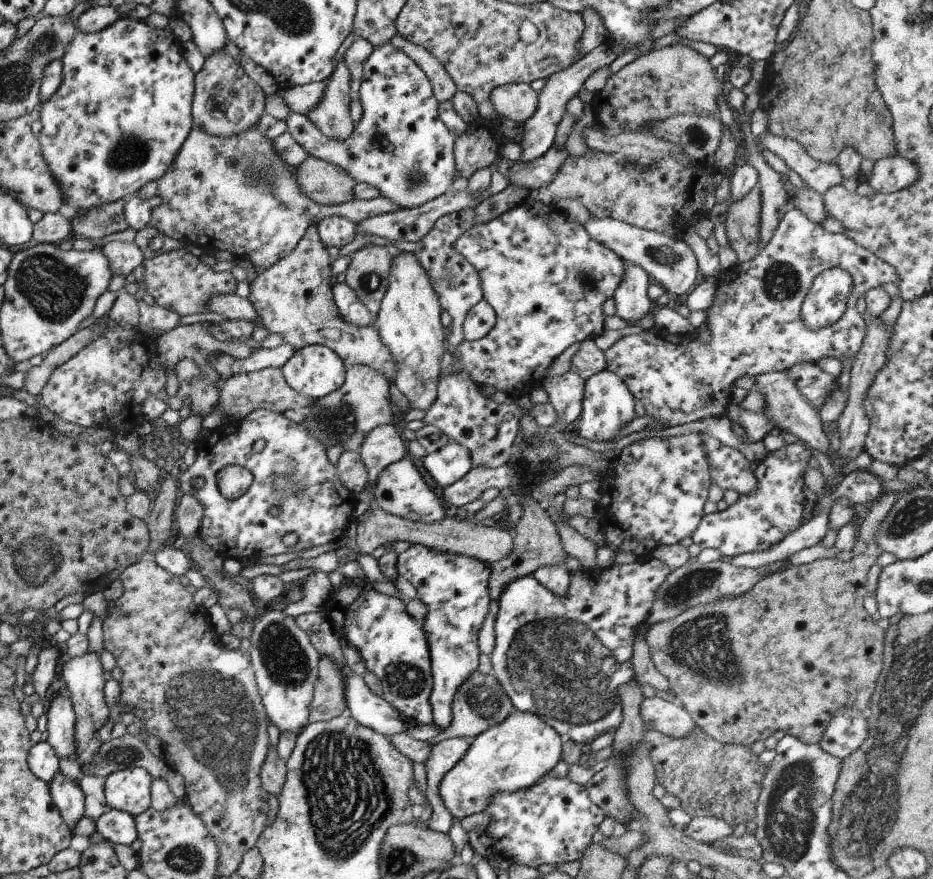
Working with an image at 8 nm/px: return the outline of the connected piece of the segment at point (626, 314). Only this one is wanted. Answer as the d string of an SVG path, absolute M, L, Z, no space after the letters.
M624 263L623 280L615 289L615 315L628 323L640 321L653 306L647 297L647 286L651 283L648 274L638 266Z

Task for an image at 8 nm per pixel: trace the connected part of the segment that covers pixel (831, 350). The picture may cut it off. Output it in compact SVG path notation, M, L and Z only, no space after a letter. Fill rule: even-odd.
M789 209L779 221L769 242L755 257L737 263L729 270L718 272L719 284L707 309L707 329L709 344L700 342L697 333L671 335L663 329L653 328L641 334L628 335L616 340L608 350L603 351L606 369L614 372L633 395L639 412L664 422L664 428L677 426L693 420L721 417L730 404L729 390L732 382L739 377L771 372L785 371L799 361L818 361L820 358L835 359L839 362L847 359L850 364L861 346L864 337L863 318L855 309L855 300L868 290L881 287L885 282L897 284L896 270L878 259L872 252L857 246L843 233L830 233L821 225L812 223L802 212ZM837 267L845 270L852 278L852 289L847 297L846 311L840 319L828 327L814 331L801 322L800 306L807 294L812 280L822 271Z

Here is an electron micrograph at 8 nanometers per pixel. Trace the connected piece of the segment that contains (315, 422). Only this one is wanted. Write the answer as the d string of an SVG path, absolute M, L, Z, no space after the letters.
M353 365L347 366L344 374L343 382L337 390L331 391L329 394L322 396L320 399L314 399L314 401L303 408L302 413L304 415L303 421L300 425L308 432L311 437L317 442L322 444L322 447L327 450L331 448L333 444L341 444L344 452L357 453L362 443L367 438L369 432L375 427L381 425L391 425L391 410L389 409L388 399L388 380L377 371L369 368L365 365Z

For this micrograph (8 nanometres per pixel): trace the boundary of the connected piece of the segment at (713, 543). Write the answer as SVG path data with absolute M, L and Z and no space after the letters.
M802 440L768 452L752 471L756 480L754 489L750 493L739 495L736 502L723 511L703 514L690 536L692 542L701 549L711 548L713 553L725 560L747 552L763 552L777 545L804 522L801 515L802 478L811 456L811 449Z

